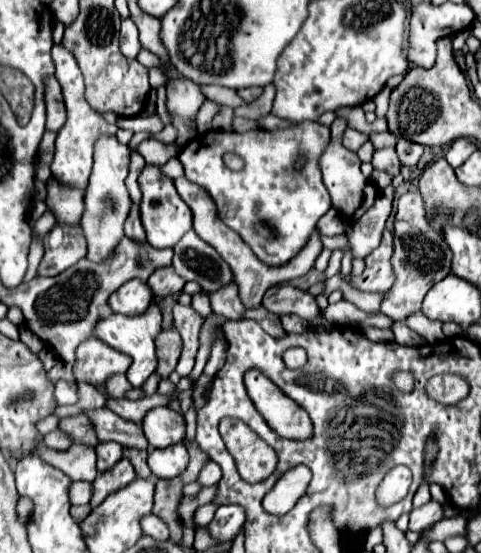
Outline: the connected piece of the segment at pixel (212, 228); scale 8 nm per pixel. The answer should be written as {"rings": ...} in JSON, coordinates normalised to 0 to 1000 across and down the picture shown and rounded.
{"rings":[[[370,320],[370,324],[366,324],[366,342],[370,342],[374,356],[387,363],[387,371],[399,378],[399,392],[403,392],[399,407],[403,407],[403,418],[407,418],[432,443],[441,443],[441,447],[457,458],[457,465],[478,479],[478,486],[482,486],[482,494],[486,494],[486,505],[491,505],[491,512],[495,512],[495,519],[499,519],[499,541],[503,541],[503,548],[507,548],[507,555],[516,555],[516,559],[536,555],[536,552],[545,548],[545,537],[549,537],[553,523],[561,523],[570,512],[578,512],[578,508],[603,508],[603,505],[615,505],[615,501],[636,497],[636,494],[653,483],[653,472],[657,472],[657,465],[661,465],[665,454],[669,454],[665,425],[661,425],[661,418],[653,418],[649,429],[640,432],[640,439],[632,443],[632,450],[628,450],[603,476],[565,486],[565,483],[557,483],[553,476],[545,476],[545,472],[524,458],[524,450],[499,432],[495,421],[486,421],[478,410],[470,410],[470,407],[462,403],[462,396],[453,392],[453,382],[449,382],[449,371],[445,371],[441,356],[437,356],[416,335],[391,327],[387,320]]]}

